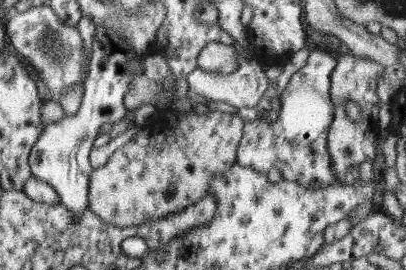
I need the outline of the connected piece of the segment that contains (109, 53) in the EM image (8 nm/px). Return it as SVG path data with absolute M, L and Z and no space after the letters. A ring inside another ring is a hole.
M97 24L95 31L89 61L90 77L85 80L79 110L75 115L47 124L29 157L32 175L53 186L62 204L76 215L89 211L90 175L94 171L89 162L89 152L93 149L93 141L99 134L99 128L103 123L119 122L127 111L123 99L130 82L137 75L129 75L125 64L129 58L144 56L135 51L131 43L127 43L127 39L123 39L115 31L115 27Z

